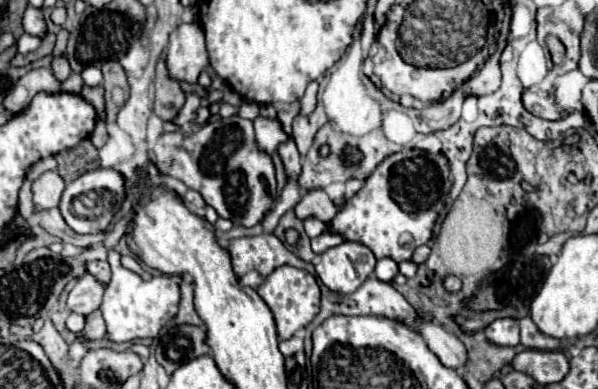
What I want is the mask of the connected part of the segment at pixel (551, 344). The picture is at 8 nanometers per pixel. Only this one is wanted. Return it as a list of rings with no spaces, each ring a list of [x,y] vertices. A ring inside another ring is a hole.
[[[528,316],[526,318],[520,318],[518,324],[520,324],[520,344],[524,348],[528,348],[528,350],[534,350],[534,348],[540,348],[540,350],[556,350],[556,348],[560,348],[560,340],[542,336],[538,332],[536,324]]]

